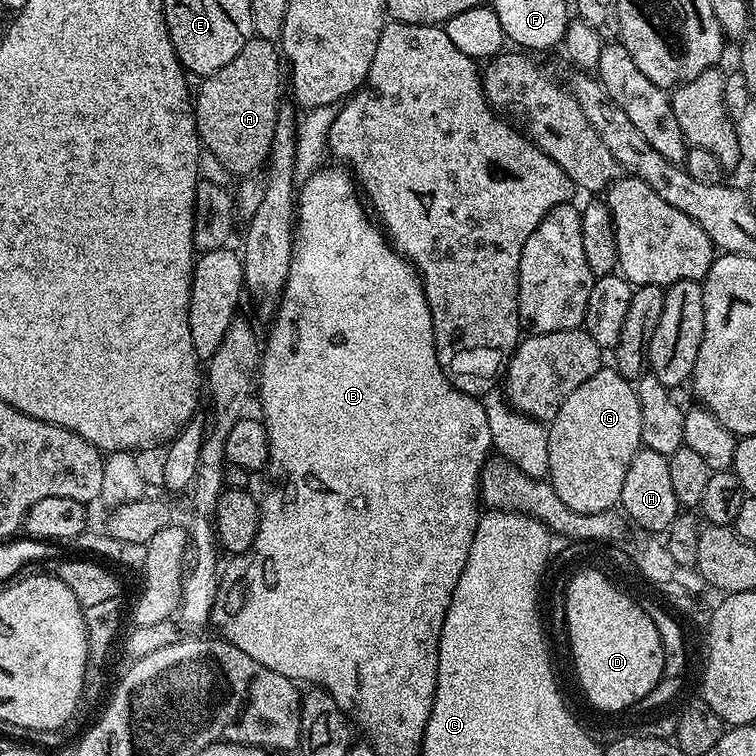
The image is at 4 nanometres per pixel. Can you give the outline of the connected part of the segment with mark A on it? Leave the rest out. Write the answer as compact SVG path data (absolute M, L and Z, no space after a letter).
M253 35L234 62L203 77L200 89L195 89L196 128L203 147L212 151L233 177L251 176L265 167L280 114L280 80L282 84L282 56L277 45Z

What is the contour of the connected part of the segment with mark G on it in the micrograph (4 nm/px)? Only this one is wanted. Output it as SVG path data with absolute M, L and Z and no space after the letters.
M604 366L594 374L594 378L586 378L566 402L558 409L558 414L547 425L548 429L548 474L553 490L570 506L570 510L581 514L594 514L615 509L620 502L622 484L626 482L626 472L630 470L630 462L634 462L634 454L642 445L642 406L636 393L635 383L627 380L616 371L615 367Z

